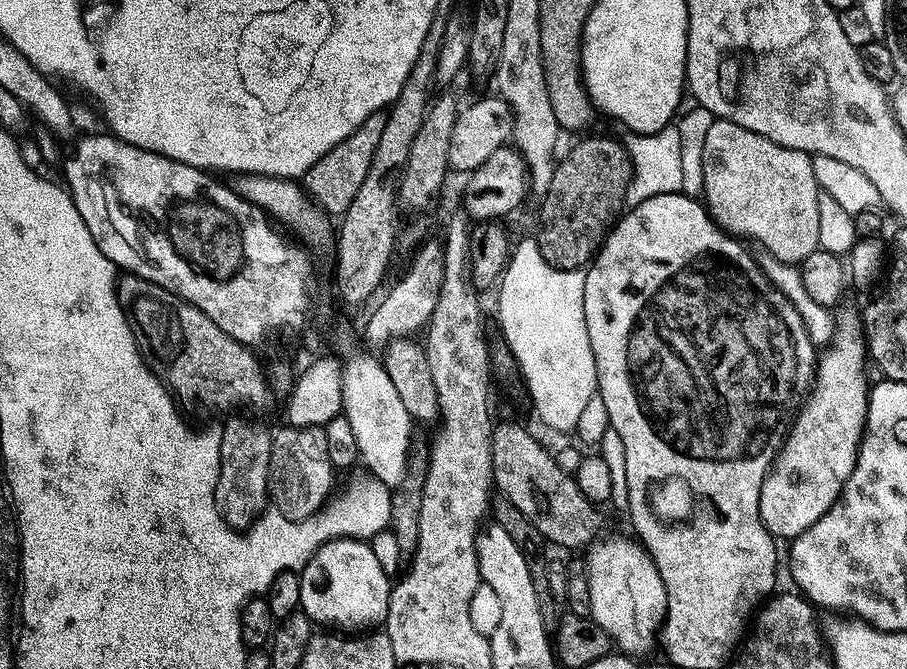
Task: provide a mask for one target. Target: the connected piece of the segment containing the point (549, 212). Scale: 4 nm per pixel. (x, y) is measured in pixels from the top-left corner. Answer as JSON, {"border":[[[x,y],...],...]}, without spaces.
{"border":[[[584,140],[565,160],[563,157],[557,163],[554,182],[550,182],[550,190],[542,200],[544,209],[540,212],[538,235],[540,249],[550,266],[563,272],[578,272],[587,269],[595,261],[608,233],[617,227],[628,204],[632,174],[632,159],[627,147],[616,140]]]}

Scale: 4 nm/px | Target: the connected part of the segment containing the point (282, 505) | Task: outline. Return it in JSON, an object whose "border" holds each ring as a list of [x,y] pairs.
{"border":[[[284,426],[280,433],[277,431],[273,435],[268,475],[270,500],[275,511],[288,520],[306,520],[323,511],[333,495],[332,483],[336,480],[335,475],[337,473],[330,462],[330,450],[323,427]]]}

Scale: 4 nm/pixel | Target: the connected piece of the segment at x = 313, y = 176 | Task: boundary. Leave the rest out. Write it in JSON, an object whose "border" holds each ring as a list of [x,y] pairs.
{"border":[[[384,114],[369,118],[361,128],[354,130],[354,134],[350,134],[350,138],[316,162],[302,178],[305,192],[329,217],[342,218],[350,206],[354,206],[354,198],[358,198],[358,190],[362,190],[362,182],[366,182],[366,174],[370,174],[374,154],[378,154],[378,142],[382,142],[387,121]]]}

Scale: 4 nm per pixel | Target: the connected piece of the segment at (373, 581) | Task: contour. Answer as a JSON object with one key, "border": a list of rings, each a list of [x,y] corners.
{"border":[[[332,540],[314,554],[312,561],[303,565],[300,607],[312,619],[313,625],[333,624],[336,628],[376,630],[387,621],[394,584],[393,581],[388,581],[388,572],[384,569],[383,562],[371,547],[371,543],[363,540]]]}

